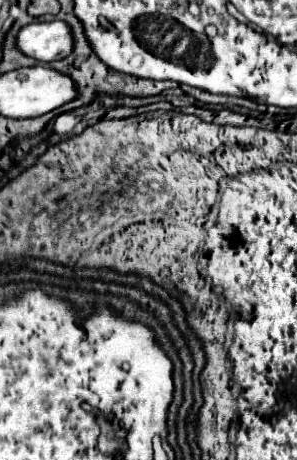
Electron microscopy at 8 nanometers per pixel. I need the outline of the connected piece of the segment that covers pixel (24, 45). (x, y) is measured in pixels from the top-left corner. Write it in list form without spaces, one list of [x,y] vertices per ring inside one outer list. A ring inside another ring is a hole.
[[[57,19],[51,23],[25,25],[17,35],[17,47],[37,61],[51,63],[69,57],[73,53],[75,39],[71,27]]]

